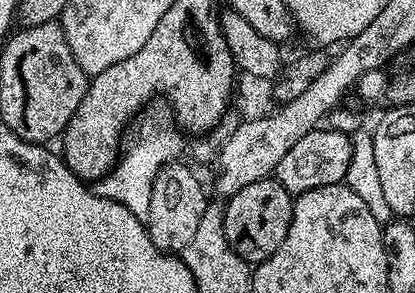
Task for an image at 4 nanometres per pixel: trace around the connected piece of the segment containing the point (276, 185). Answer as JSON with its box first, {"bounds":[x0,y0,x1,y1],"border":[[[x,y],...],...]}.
{"bounds":[223,179,293,267],"border":[[[275,179],[252,183],[233,197],[227,198],[223,206],[224,230],[236,255],[252,267],[274,255],[274,251],[278,251],[282,239],[286,239],[290,231],[293,204],[293,194],[288,193],[286,187],[282,187],[282,183]]]}

